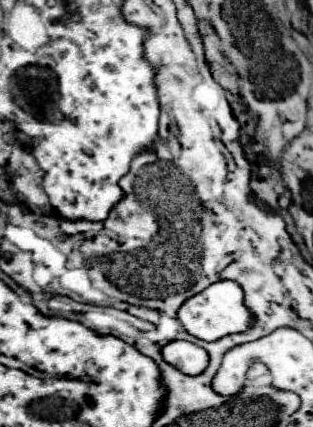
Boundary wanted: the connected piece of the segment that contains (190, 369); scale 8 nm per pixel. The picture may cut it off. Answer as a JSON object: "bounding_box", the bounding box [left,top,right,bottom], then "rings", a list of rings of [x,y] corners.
{"bounding_box":[162,341,210,375],"rings":[[[172,341],[162,347],[162,357],[172,367],[180,369],[186,375],[198,375],[206,371],[206,365],[210,363],[208,353],[188,341]]]}

